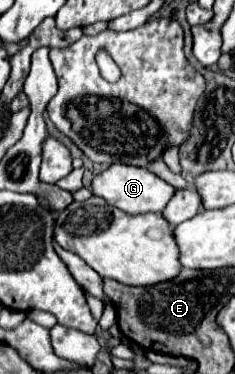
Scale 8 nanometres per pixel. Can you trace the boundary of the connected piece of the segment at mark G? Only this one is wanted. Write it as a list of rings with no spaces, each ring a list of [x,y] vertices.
[[[115,163],[93,179],[93,193],[131,215],[139,215],[139,213],[161,213],[175,195],[175,187],[157,177],[155,173],[147,171],[145,167]]]

